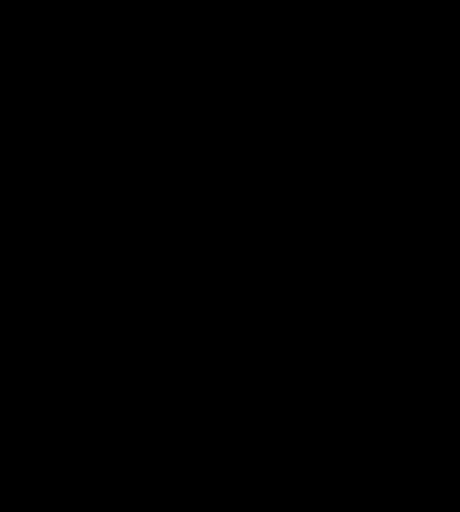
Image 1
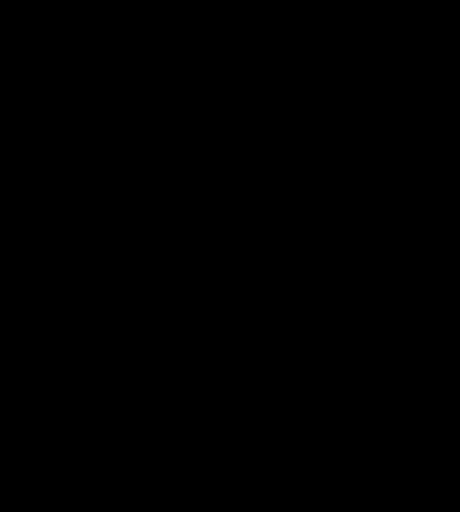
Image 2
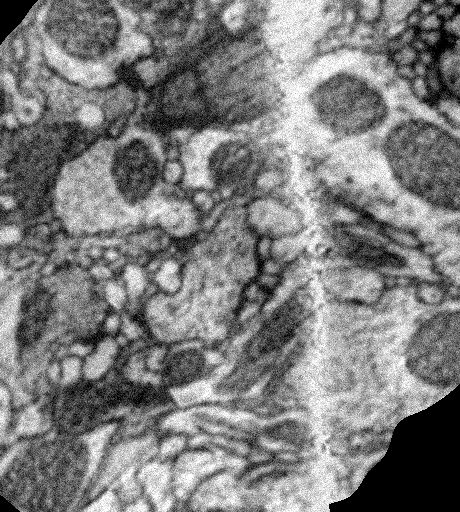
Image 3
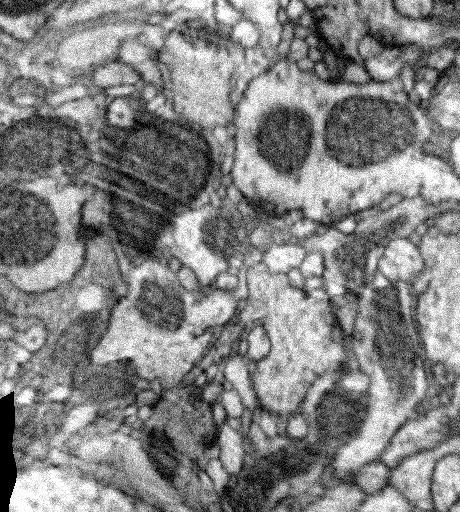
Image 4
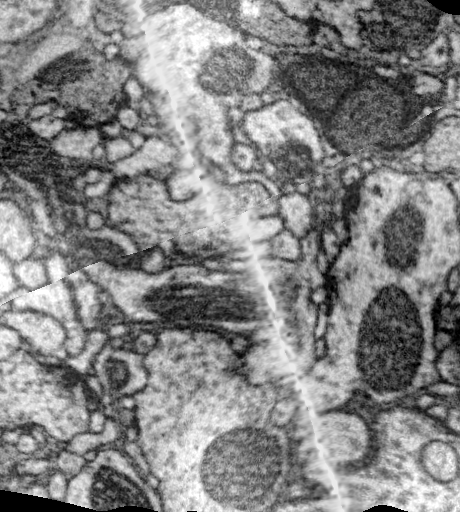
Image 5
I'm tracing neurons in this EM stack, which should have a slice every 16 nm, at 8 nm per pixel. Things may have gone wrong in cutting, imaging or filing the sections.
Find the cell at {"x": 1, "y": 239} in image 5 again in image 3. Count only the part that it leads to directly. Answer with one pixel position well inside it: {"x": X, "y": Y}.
{"x": 126, "y": 457}

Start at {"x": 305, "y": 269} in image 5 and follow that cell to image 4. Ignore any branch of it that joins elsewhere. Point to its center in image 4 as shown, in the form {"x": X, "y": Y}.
{"x": 388, "y": 343}

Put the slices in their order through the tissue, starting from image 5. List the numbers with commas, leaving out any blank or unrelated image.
5, 4, 3

